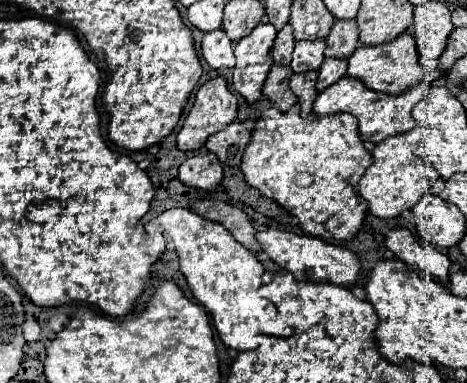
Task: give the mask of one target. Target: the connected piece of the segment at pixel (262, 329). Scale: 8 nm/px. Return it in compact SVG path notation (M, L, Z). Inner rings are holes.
M171 208L153 218L149 224L161 226L163 234L171 238L179 256L181 272L197 298L197 302L211 314L219 338L225 346L243 350L249 348L249 338L257 334L291 336L295 330L303 330L303 312L279 310L273 304L273 296L261 294L263 266L255 254L243 248L221 224L211 222L189 208Z

